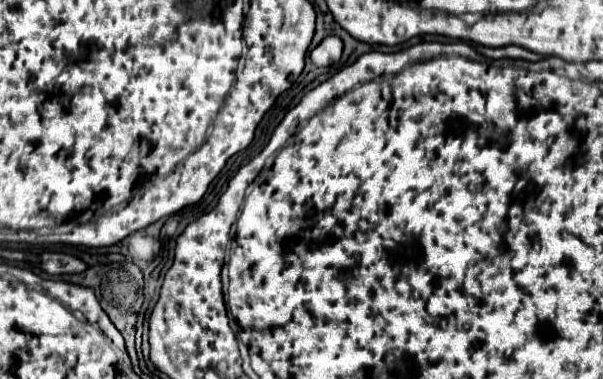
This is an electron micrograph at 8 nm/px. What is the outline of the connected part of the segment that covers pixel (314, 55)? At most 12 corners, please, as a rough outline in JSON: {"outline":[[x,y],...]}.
{"outline":[[325,37],[313,51],[317,67],[333,65],[341,59],[339,37]]}

